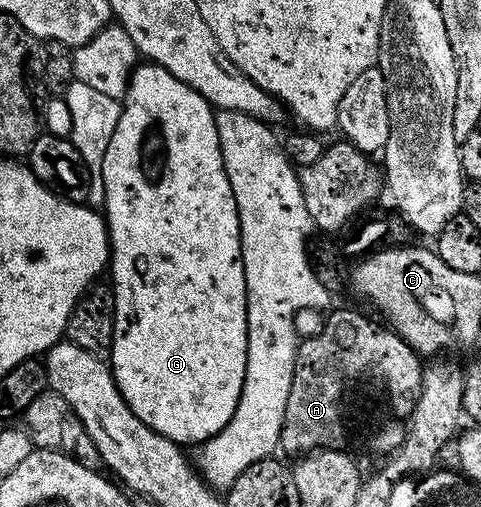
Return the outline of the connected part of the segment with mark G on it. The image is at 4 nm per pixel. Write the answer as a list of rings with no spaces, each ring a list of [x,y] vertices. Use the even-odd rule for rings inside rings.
[[[150,63],[136,64],[127,84],[127,93],[121,98],[123,110],[113,130],[113,139],[105,147],[105,159],[101,163],[101,179],[105,183],[105,199],[101,206],[107,223],[109,242],[110,284],[115,295],[115,326],[109,368],[117,383],[117,391],[125,399],[129,411],[141,419],[162,437],[168,437],[180,447],[198,446],[209,440],[237,411],[241,391],[245,383],[247,366],[247,288],[245,287],[245,267],[241,255],[239,238],[239,216],[237,199],[233,199],[233,187],[229,187],[229,175],[225,175],[225,163],[221,159],[221,143],[217,139],[216,110],[189,83],[181,83],[177,75],[169,75],[165,67]]]

